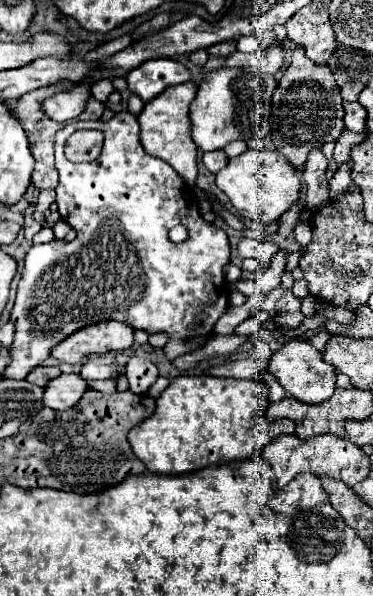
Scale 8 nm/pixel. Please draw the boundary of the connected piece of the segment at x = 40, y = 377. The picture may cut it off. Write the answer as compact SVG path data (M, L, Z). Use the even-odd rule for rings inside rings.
M35 367L35 369L27 375L27 379L29 379L31 383L37 383L39 387L45 387L49 379L55 379L55 377L59 377L59 375L61 375L59 367Z

